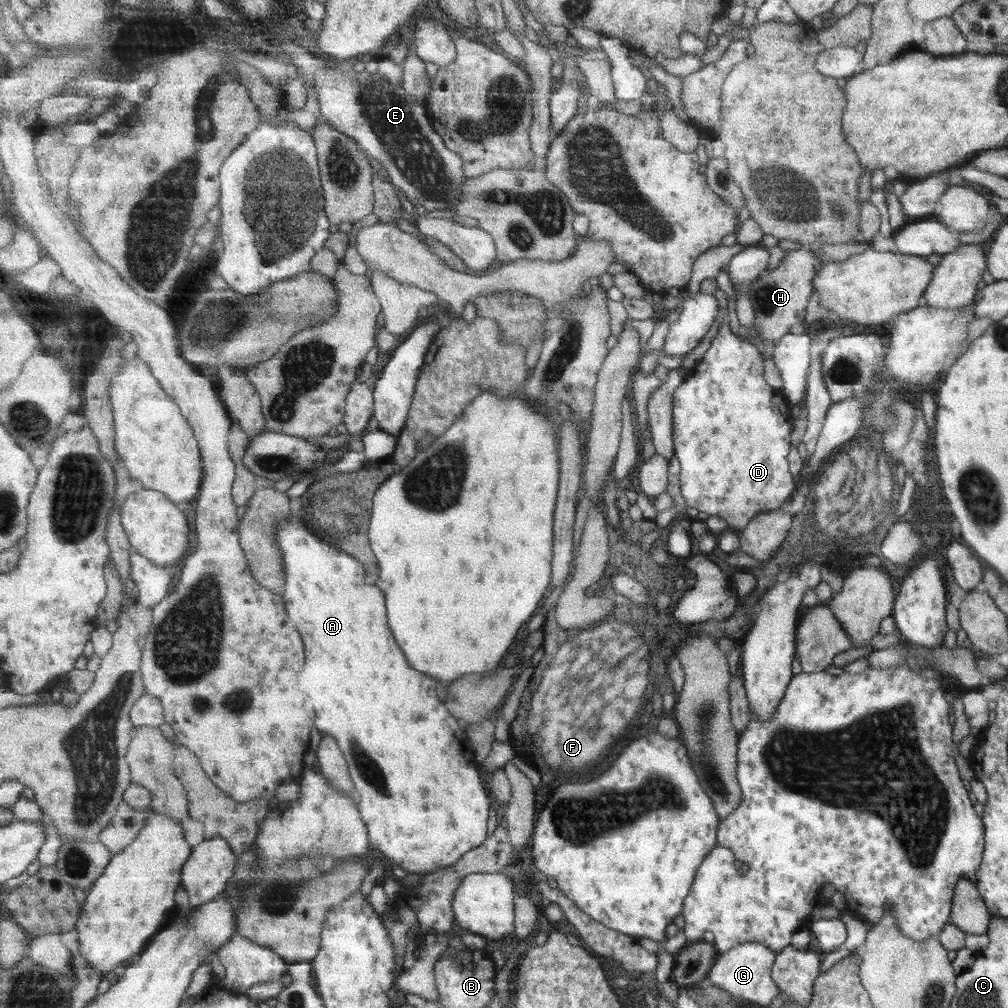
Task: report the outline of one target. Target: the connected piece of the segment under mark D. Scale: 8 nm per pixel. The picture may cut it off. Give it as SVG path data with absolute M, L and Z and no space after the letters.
M724 320L701 360L690 369L690 374L686 374L687 376L683 381L683 384L680 384L675 392L673 392L673 419L675 419L674 449L676 450L675 456L680 460L682 466L680 475L682 495L686 498L689 507L695 508L695 510L703 512L703 514L707 514L709 517L719 517L721 520L724 520L727 525L732 526L737 530L745 528L746 524L749 523L755 515L782 507L795 492L795 478L793 478L789 473L789 470L787 470L787 450L789 450L793 420L791 417L783 416L783 412L779 412L777 406L771 403L773 396L775 396L775 392L773 392L773 389L765 383L763 377L761 377L763 376L762 360L761 349L758 344L742 335L733 335L729 331L727 321Z

